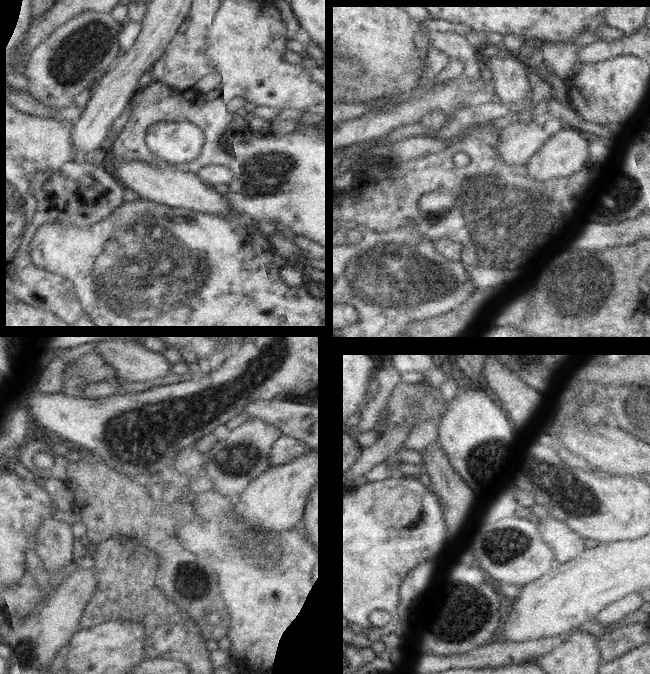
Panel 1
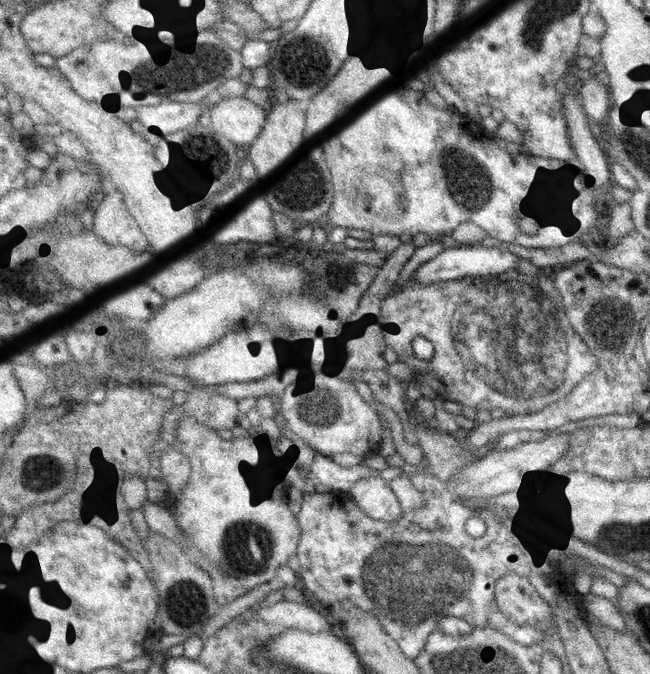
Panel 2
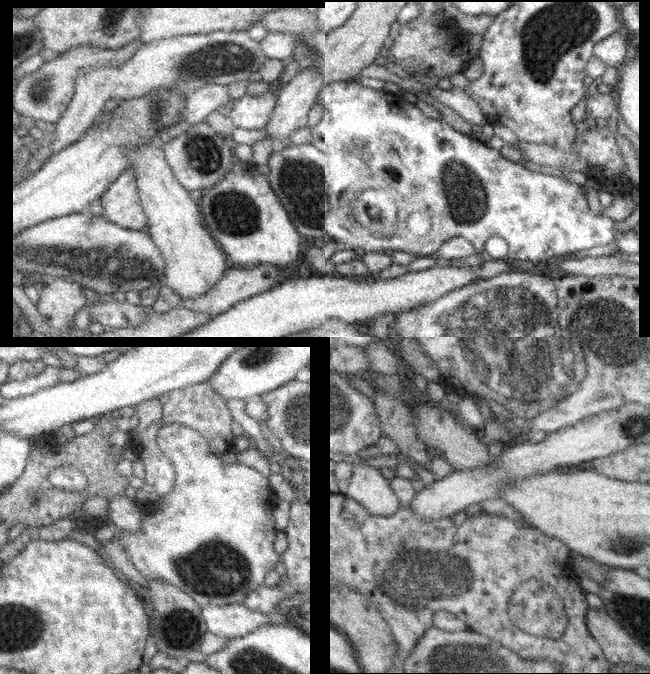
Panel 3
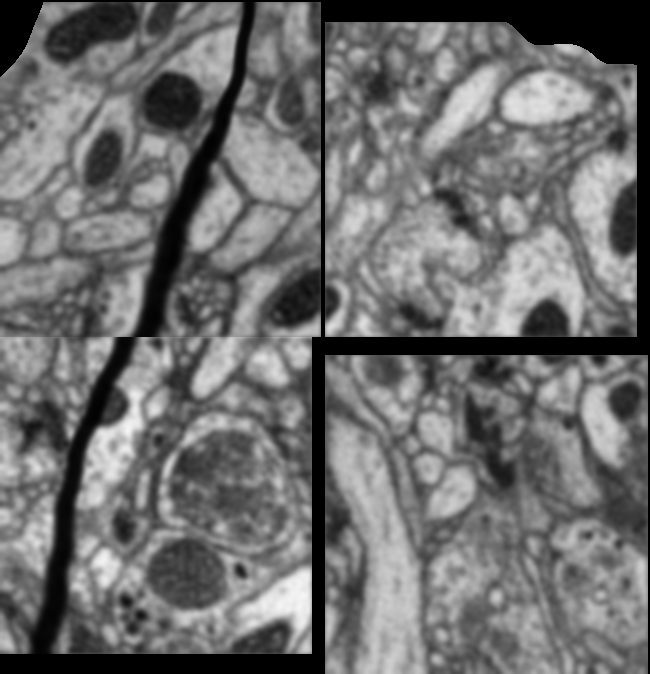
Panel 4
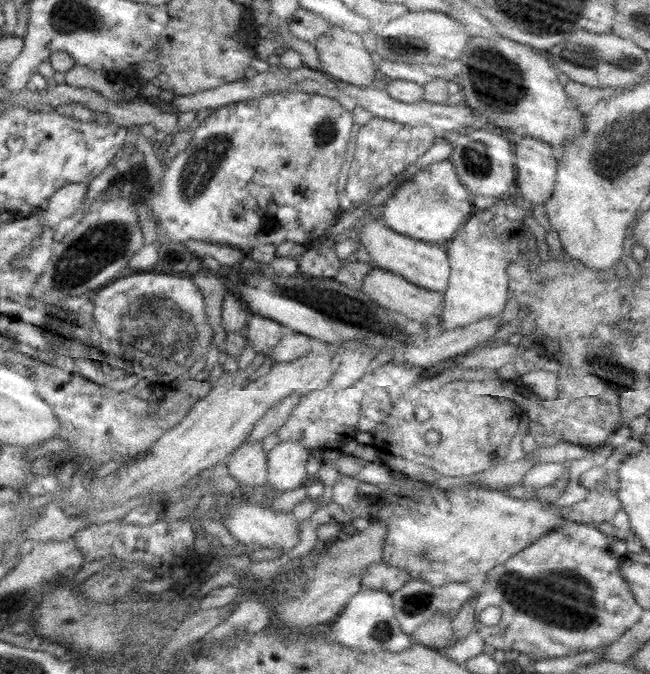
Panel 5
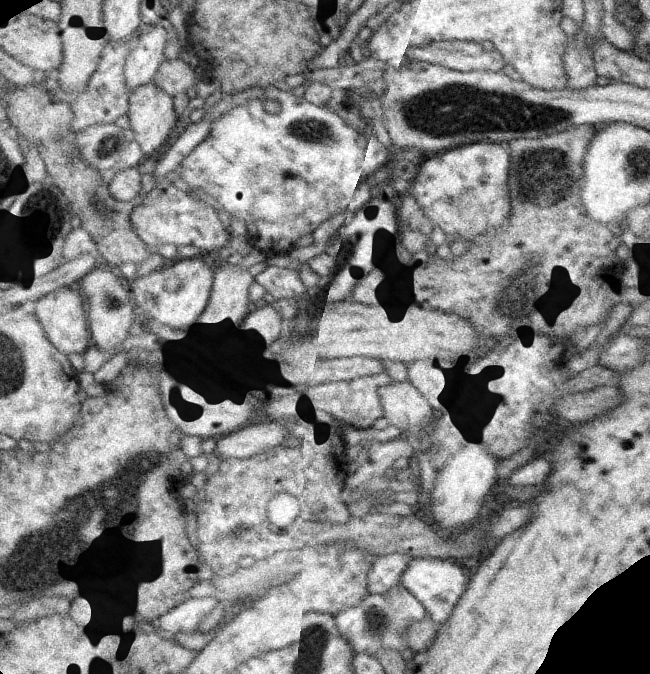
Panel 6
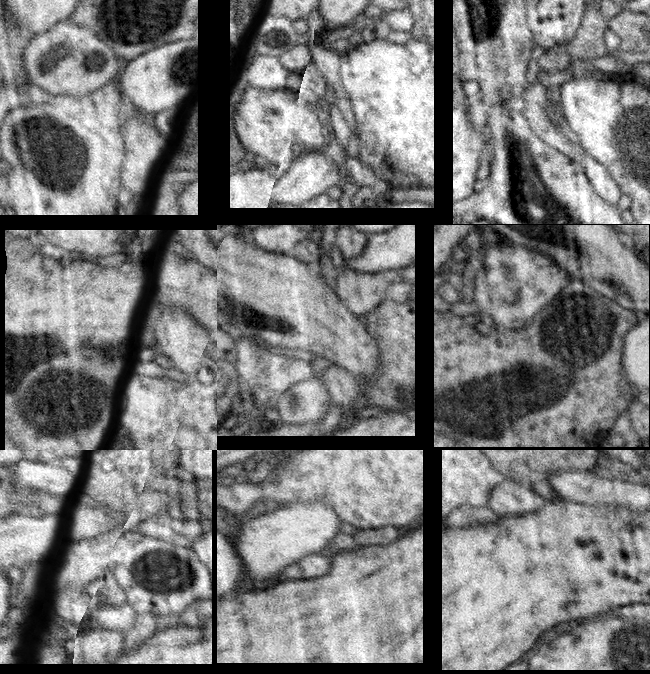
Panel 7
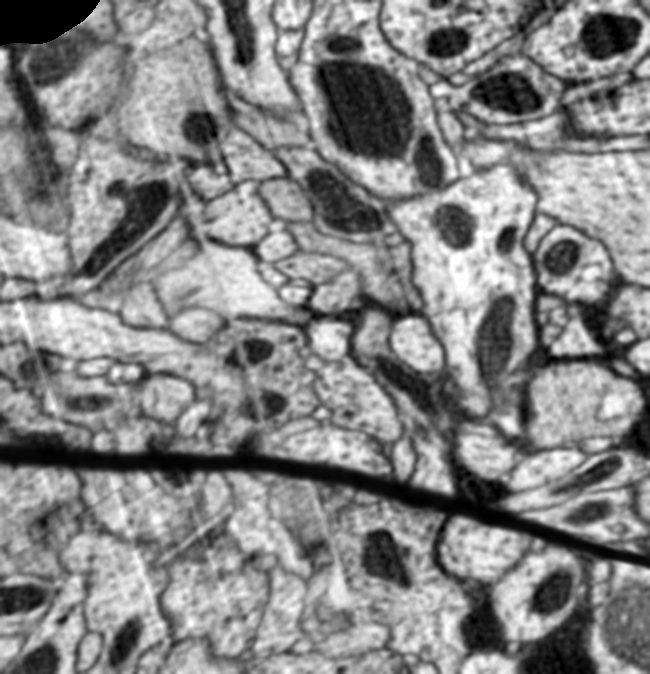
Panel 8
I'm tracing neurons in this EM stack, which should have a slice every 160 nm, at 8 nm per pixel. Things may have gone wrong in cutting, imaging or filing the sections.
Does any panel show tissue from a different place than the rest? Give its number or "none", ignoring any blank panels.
8

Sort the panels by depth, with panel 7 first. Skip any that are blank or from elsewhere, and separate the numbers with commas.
7, 6, 5, 4, 3, 2, 1

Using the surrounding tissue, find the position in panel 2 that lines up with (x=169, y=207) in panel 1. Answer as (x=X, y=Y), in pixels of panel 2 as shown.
(x=512, y=279)

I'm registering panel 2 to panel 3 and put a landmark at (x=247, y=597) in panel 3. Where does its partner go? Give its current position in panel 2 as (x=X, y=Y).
(x=258, y=581)

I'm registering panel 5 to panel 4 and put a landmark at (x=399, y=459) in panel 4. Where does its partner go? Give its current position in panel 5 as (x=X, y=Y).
(x=238, y=451)

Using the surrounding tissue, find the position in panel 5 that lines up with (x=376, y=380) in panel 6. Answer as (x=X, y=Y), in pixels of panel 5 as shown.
(x=304, y=412)

